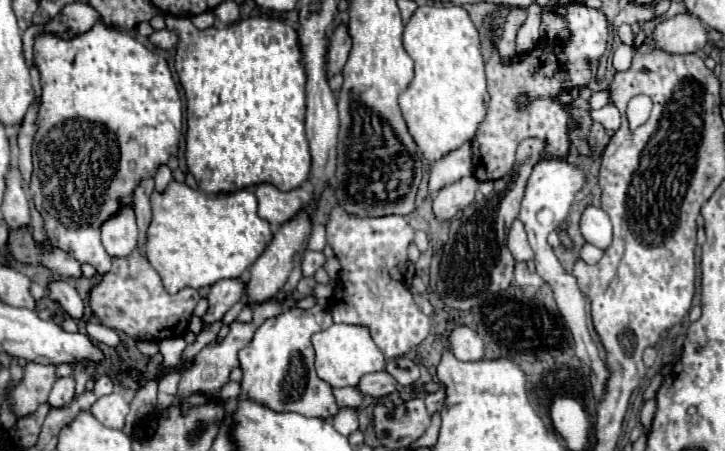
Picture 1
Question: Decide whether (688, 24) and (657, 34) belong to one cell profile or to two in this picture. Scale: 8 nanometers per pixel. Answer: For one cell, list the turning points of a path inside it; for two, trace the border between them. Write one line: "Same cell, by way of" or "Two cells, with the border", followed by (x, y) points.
Same cell, by way of (672, 28)

